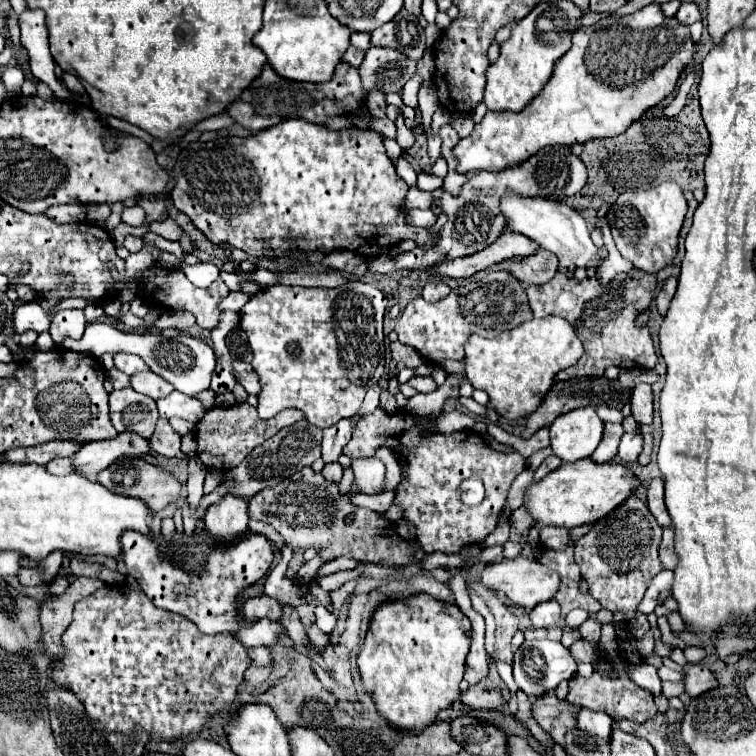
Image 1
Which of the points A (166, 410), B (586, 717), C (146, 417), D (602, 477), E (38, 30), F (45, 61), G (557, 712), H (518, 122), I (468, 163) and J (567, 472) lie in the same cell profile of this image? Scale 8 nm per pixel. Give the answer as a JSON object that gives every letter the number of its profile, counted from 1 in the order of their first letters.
{"A":1,"B":2,"C":3,"D":4,"E":5,"F":5,"G":6,"H":7,"I":7,"J":4}

